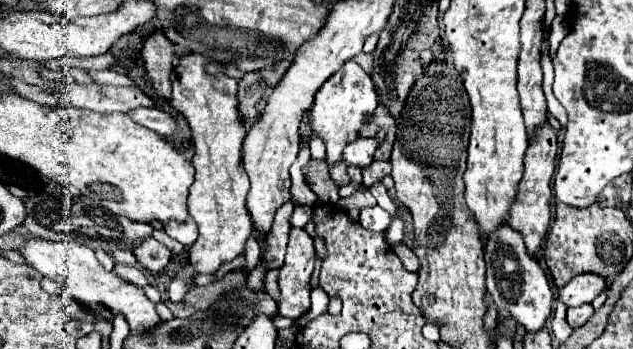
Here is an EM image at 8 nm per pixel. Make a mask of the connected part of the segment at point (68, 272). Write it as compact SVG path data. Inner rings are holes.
M26 235L24 243L20 245L18 253L26 259L30 267L40 271L44 277L48 275L52 281L68 287L68 291L86 305L86 301L96 301L100 305L106 305L112 313L122 313L130 323L130 333L138 333L142 329L150 329L152 325L158 325L162 319L156 313L154 303L148 301L144 291L124 279L120 279L116 273L106 271L100 261L96 259L96 253L80 243L74 241L48 241L42 237Z

